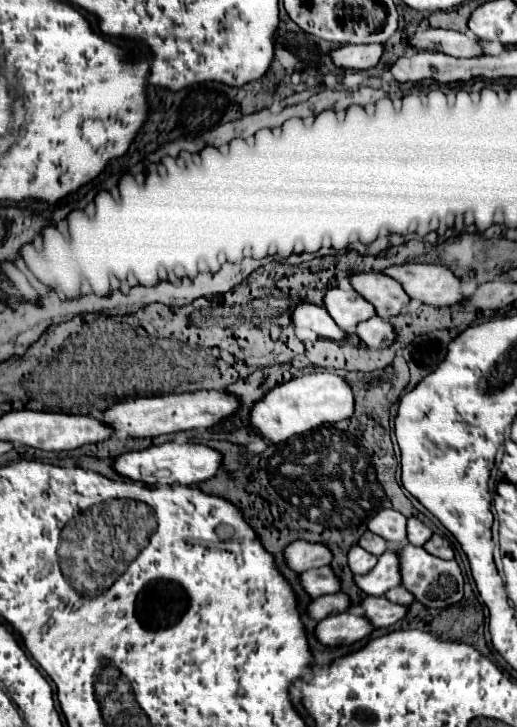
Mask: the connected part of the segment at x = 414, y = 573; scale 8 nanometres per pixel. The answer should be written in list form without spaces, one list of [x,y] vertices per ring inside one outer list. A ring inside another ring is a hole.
[[[412,544],[400,546],[400,550],[396,550],[396,554],[400,556],[400,580],[402,580],[402,586],[406,590],[410,590],[410,594],[420,604],[424,604],[426,608],[446,608],[446,606],[452,606],[452,604],[462,600],[464,578],[462,578],[462,572],[460,572],[456,560],[446,562],[446,560],[434,558],[424,548],[418,548],[418,546],[412,546]]]

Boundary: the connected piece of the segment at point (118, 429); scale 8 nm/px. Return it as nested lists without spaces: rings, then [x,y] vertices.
[[[200,390],[192,394],[164,394],[150,398],[126,400],[104,410],[102,422],[122,438],[154,438],[160,434],[174,434],[182,430],[198,430],[218,424],[238,410],[238,398],[222,390]]]

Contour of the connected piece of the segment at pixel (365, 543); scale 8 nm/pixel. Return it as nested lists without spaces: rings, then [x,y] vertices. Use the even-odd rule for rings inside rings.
[[[364,532],[364,534],[360,536],[358,546],[364,548],[366,552],[374,554],[374,556],[380,556],[380,554],[384,554],[384,552],[388,550],[388,544],[384,542],[384,538],[378,538],[376,534],[370,534],[370,532]]]

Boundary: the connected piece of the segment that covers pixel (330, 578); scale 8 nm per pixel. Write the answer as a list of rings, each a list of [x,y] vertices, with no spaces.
[[[322,566],[322,568],[312,568],[300,574],[300,584],[304,588],[304,592],[310,598],[322,596],[322,594],[334,594],[340,592],[338,586],[338,578],[334,576],[334,572],[330,570],[330,566]]]

